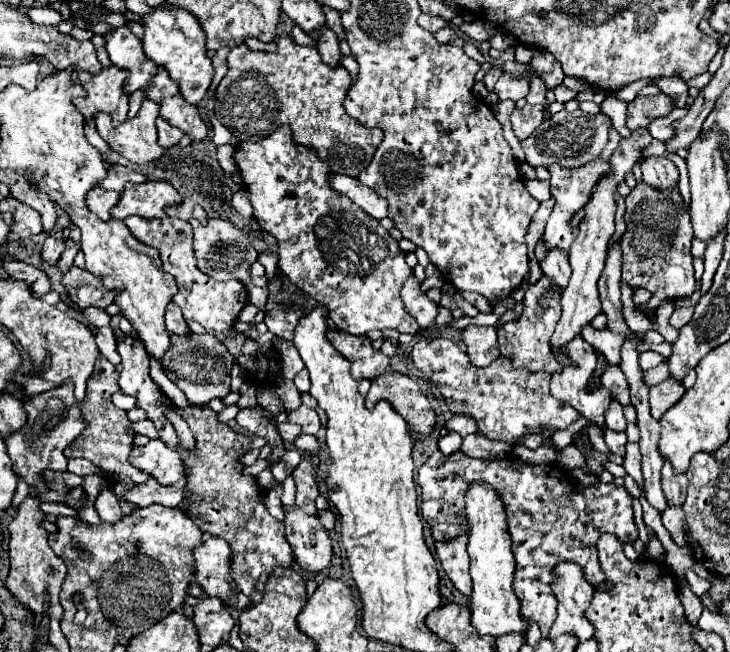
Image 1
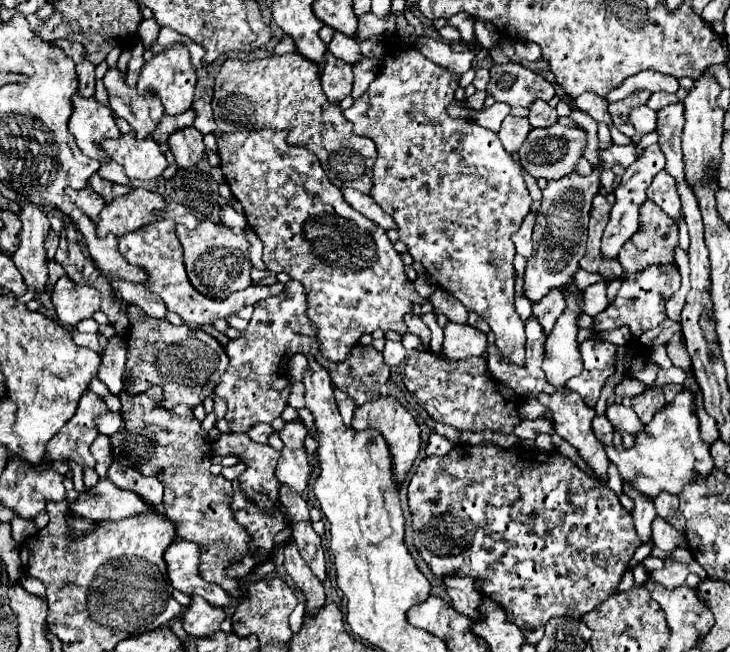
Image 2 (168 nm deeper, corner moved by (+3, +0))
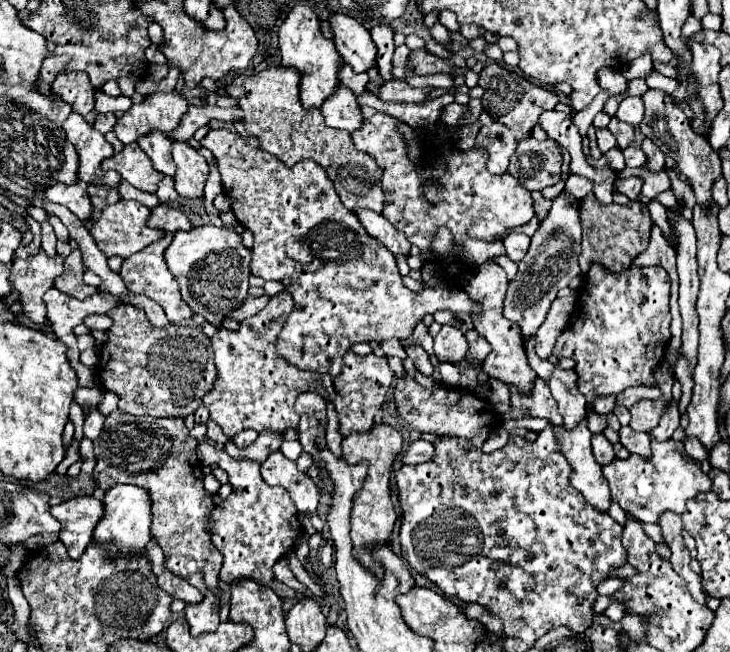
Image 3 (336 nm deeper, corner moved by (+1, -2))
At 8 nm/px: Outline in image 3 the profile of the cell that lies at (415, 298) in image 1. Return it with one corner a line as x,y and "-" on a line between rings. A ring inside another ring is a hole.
406,347
406,353
408,353
408,357
412,359
412,363
414,363
414,367
422,373
422,375
432,375
432,371
434,371
434,367
432,367
432,363
430,363
430,357
426,355
426,351
422,349
422,347

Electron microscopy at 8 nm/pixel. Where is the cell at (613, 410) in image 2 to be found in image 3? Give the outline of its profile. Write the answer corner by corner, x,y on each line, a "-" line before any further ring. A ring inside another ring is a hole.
622,427
620,429
620,443
630,453
650,459
650,437
648,437
648,433
638,433
638,431
632,431
630,427

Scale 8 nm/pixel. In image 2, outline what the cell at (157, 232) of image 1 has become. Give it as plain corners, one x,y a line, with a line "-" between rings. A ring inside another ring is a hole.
160,219
144,229
136,229
136,233
124,233
124,237
118,237
118,245
120,245
120,253
126,257
128,263
148,269
150,279
146,281
146,287
164,299
168,311
178,313
186,321
186,325
192,325
198,329
204,325
212,325
216,319
238,315
242,307
254,305
270,295
278,295
284,287
282,283
274,283
272,287
250,285
242,291
230,293
226,299
212,299
208,295
202,295
188,281
188,275
184,269
184,249
180,247
180,241
176,237
176,223
170,219

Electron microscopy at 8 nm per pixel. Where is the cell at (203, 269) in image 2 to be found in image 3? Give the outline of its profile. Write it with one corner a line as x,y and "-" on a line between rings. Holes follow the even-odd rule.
214,225
176,231
170,247
164,251
164,259
174,279
178,279
184,303
216,327
220,327
222,319
238,309
248,295
250,253
242,245
242,237
234,231

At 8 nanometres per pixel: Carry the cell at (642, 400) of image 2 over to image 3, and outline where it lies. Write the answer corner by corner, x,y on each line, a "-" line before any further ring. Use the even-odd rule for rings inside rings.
648,399
636,401
636,403
632,405
632,409
630,409
632,419
630,419
628,425
630,425
634,431
650,433
650,431
658,425
662,413
664,413
664,403
662,403
662,401
648,401

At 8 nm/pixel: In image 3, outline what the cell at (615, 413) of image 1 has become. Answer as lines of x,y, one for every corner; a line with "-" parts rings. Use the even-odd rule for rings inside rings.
592,435
592,453
594,453
594,459
600,463
600,465
606,465
614,459
614,451
612,451
612,443
602,435

